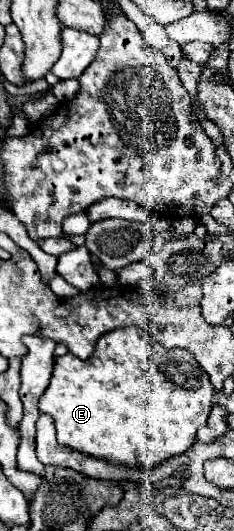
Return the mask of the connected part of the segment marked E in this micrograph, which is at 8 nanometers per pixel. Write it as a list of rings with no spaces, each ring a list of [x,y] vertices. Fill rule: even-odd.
[[[120,328],[104,334],[87,360],[80,360],[74,354],[56,358],[50,386],[42,394],[38,408],[54,418],[60,444],[114,464],[120,462],[124,466],[152,470],[166,458],[184,454],[192,448],[196,432],[206,424],[212,404],[212,384],[192,352],[184,348],[168,350],[140,328]]]

